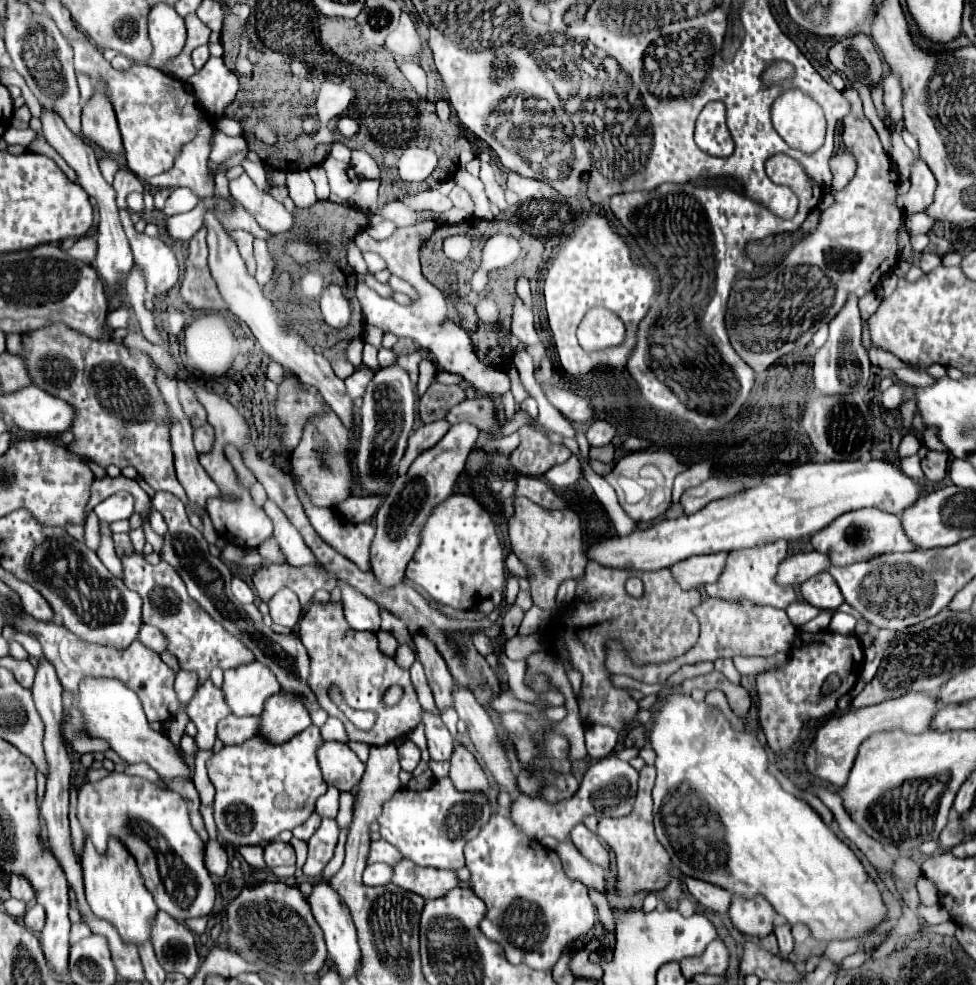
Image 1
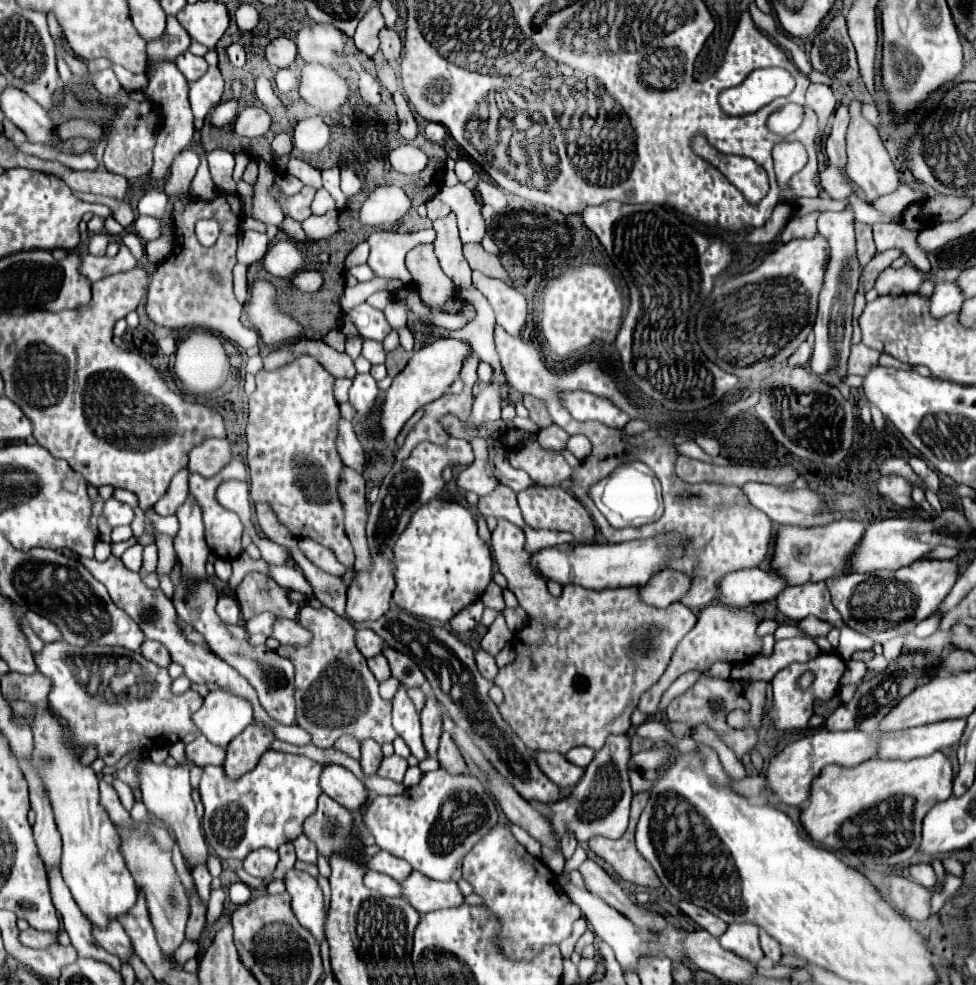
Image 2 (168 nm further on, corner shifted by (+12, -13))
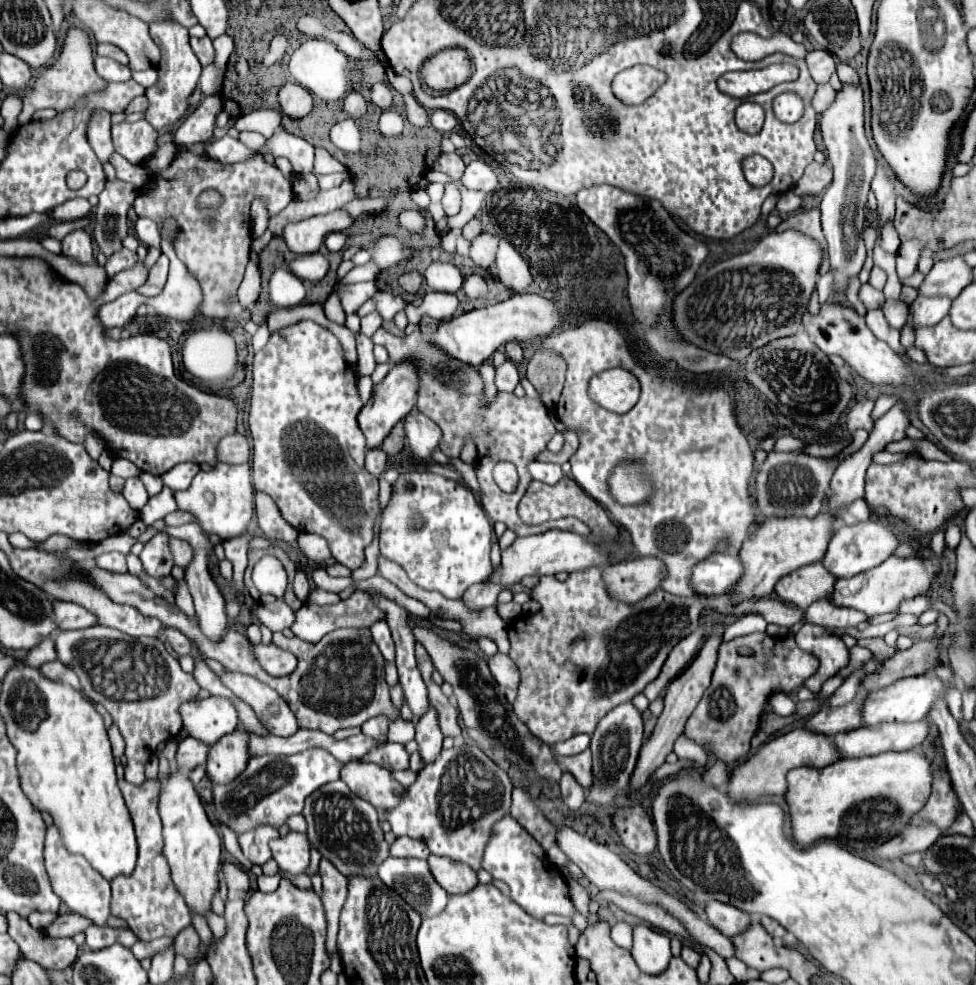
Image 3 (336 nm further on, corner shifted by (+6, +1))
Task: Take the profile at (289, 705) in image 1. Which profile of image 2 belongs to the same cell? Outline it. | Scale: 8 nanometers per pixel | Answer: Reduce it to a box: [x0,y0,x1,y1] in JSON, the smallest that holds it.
[223,723,275,779]

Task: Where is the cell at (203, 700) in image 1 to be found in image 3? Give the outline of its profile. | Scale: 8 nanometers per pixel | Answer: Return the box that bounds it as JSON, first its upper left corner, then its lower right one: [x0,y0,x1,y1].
[55,625,199,785]

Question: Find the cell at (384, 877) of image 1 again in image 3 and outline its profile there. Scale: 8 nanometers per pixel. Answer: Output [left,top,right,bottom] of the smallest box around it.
[379,857,449,917]

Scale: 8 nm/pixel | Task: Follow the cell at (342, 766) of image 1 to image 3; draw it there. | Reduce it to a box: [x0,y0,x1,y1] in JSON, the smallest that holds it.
[341,761,403,809]

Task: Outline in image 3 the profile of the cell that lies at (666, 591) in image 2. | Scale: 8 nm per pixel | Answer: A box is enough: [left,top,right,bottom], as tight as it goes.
[603,557,665,603]

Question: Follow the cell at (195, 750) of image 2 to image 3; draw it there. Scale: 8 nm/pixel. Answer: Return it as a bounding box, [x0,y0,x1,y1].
[175,737,209,771]

